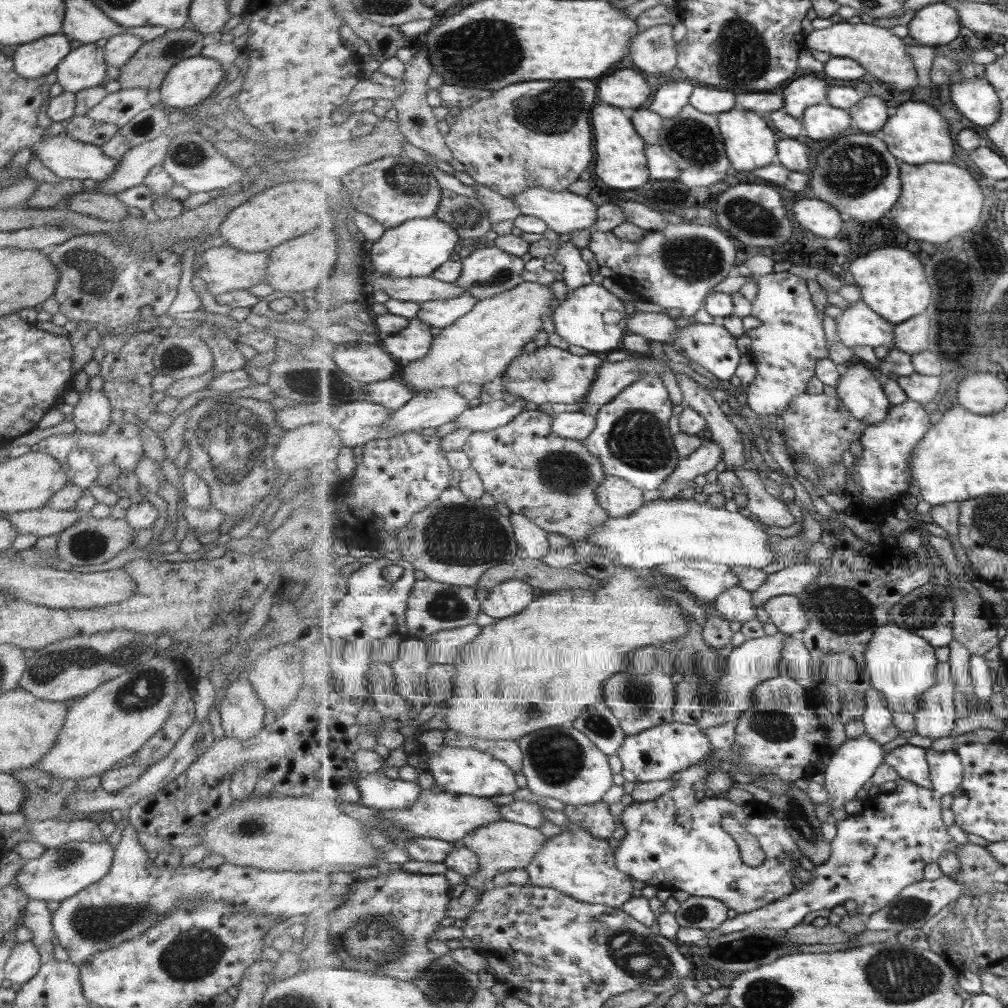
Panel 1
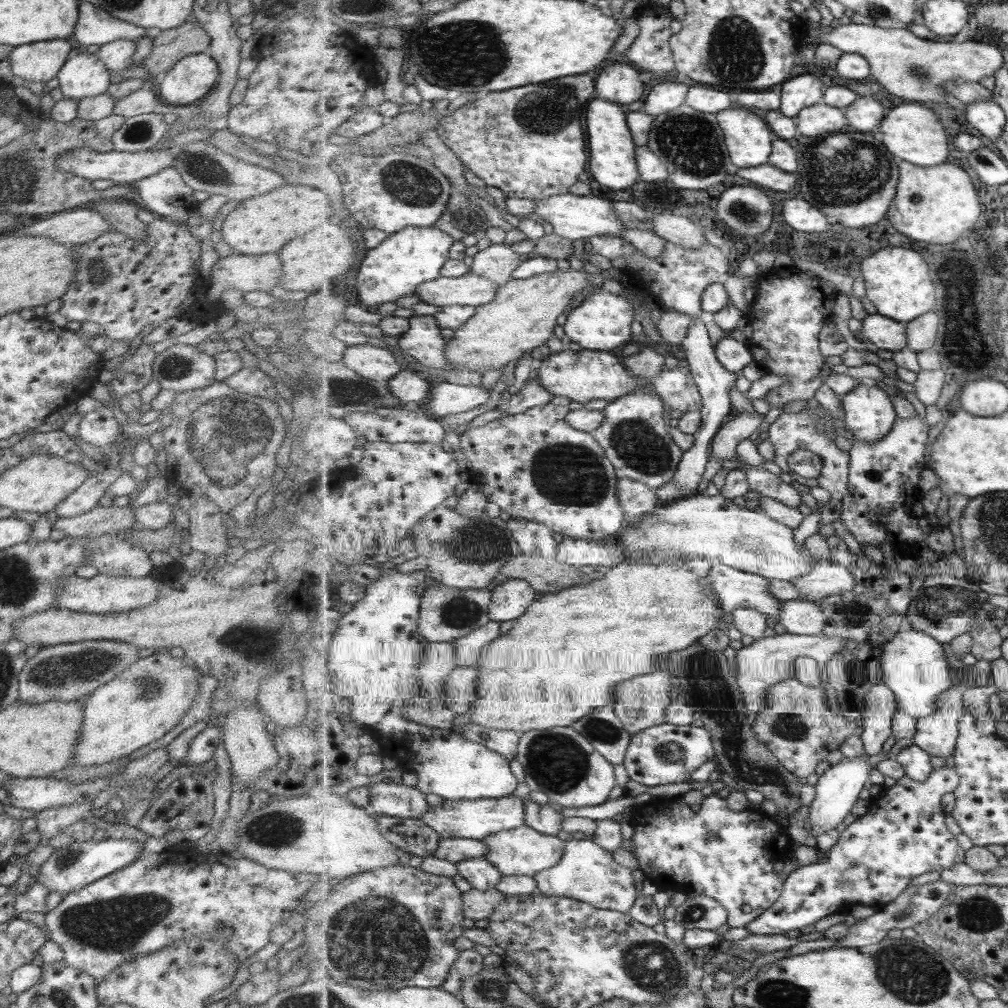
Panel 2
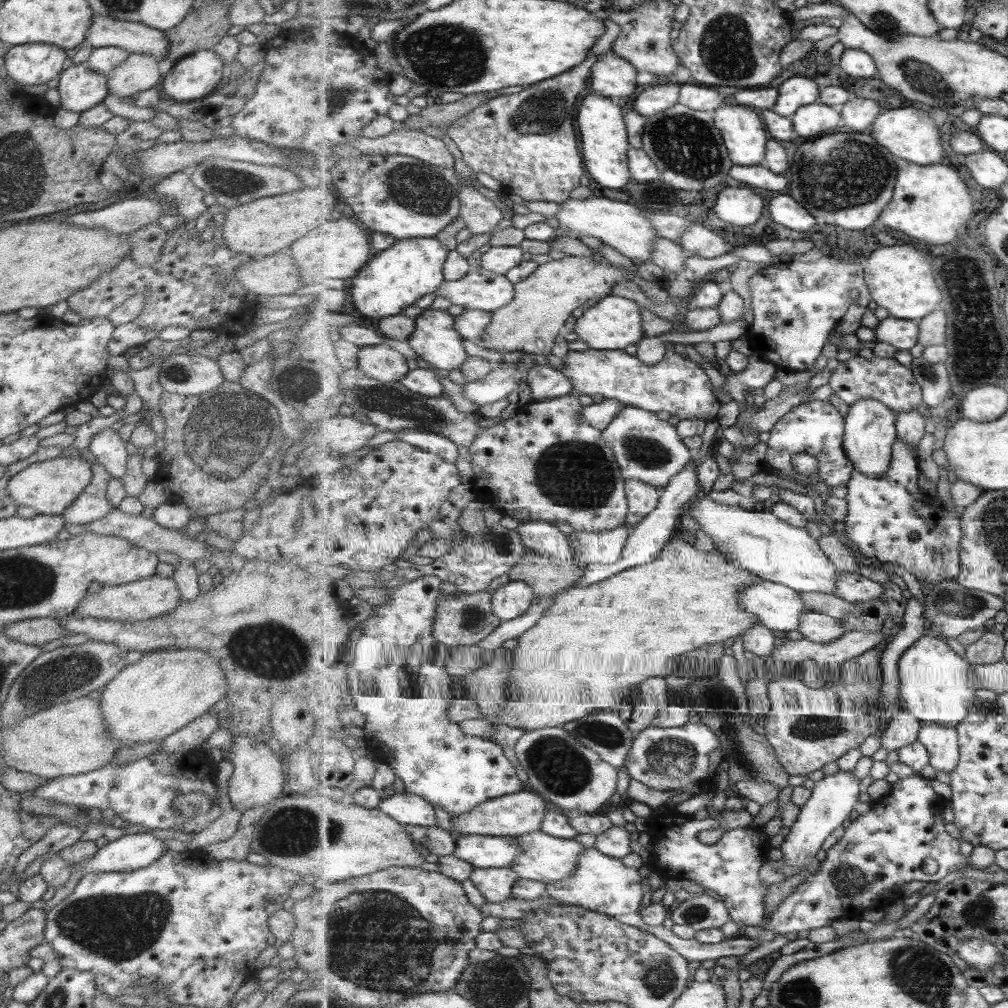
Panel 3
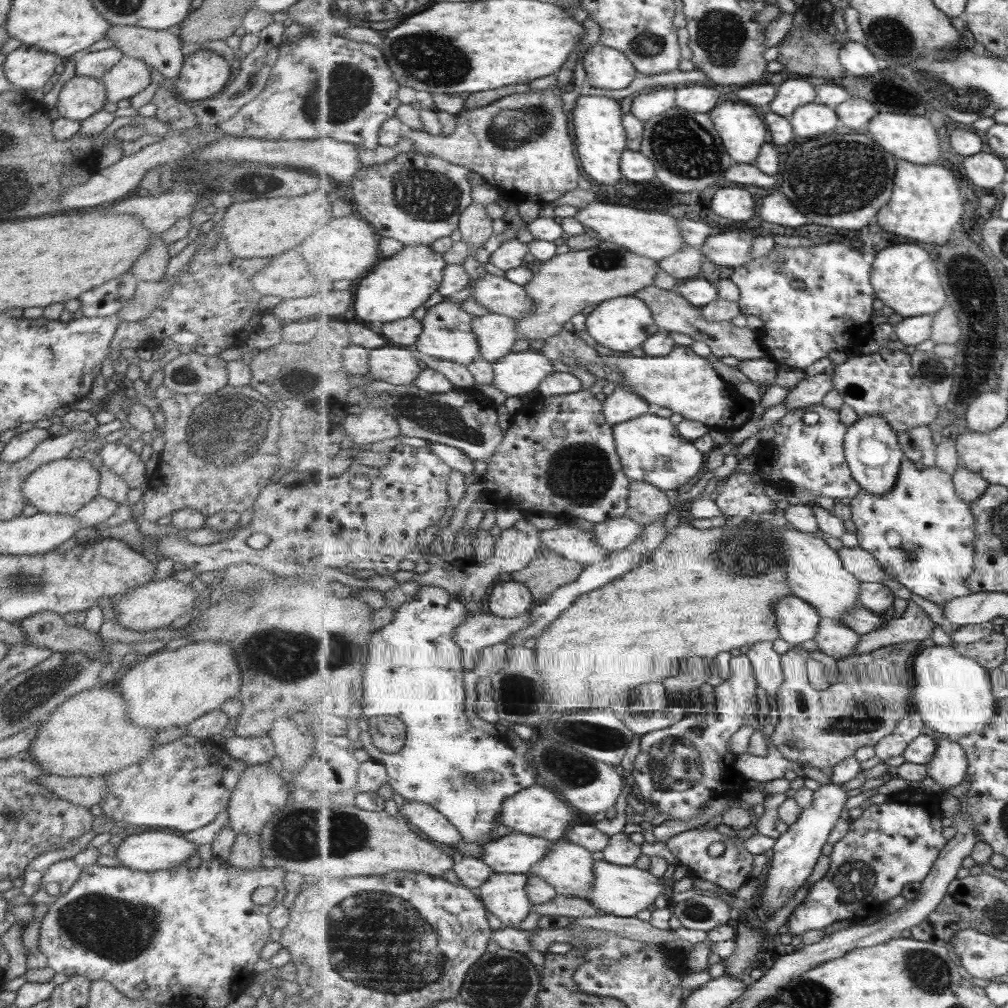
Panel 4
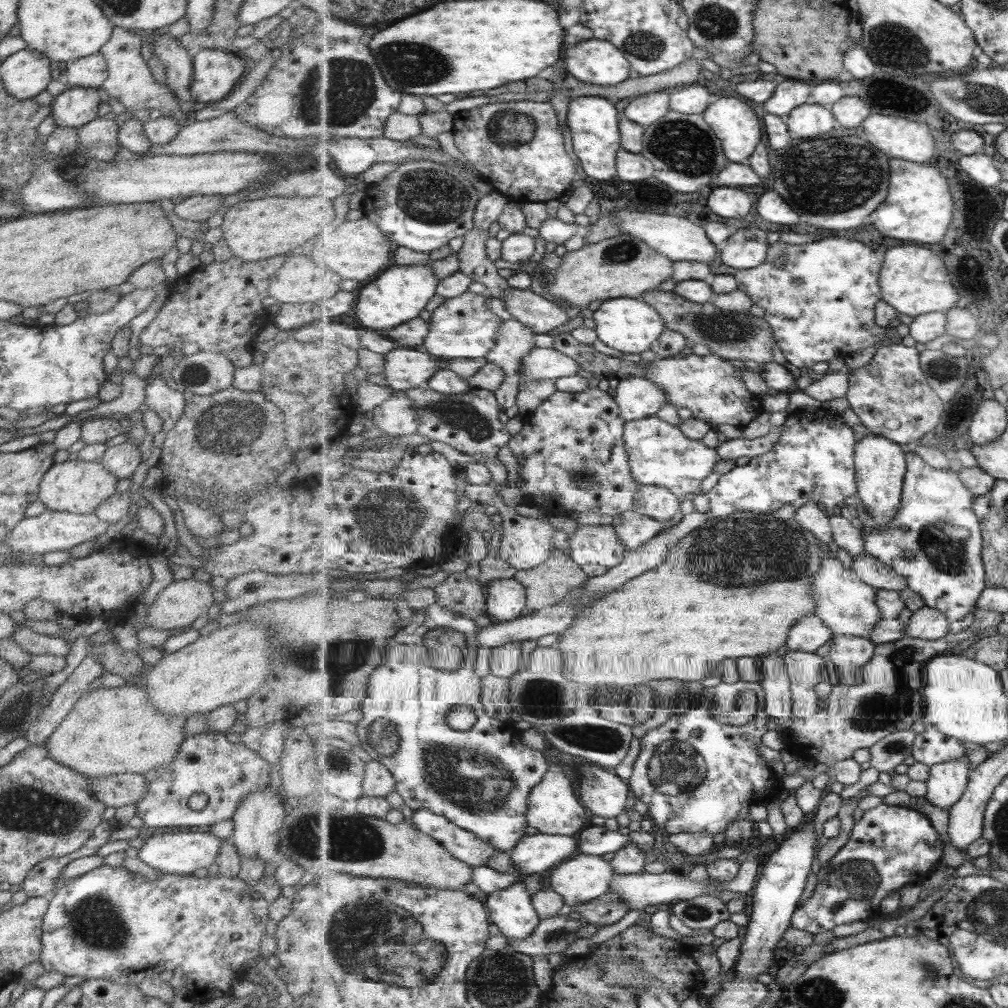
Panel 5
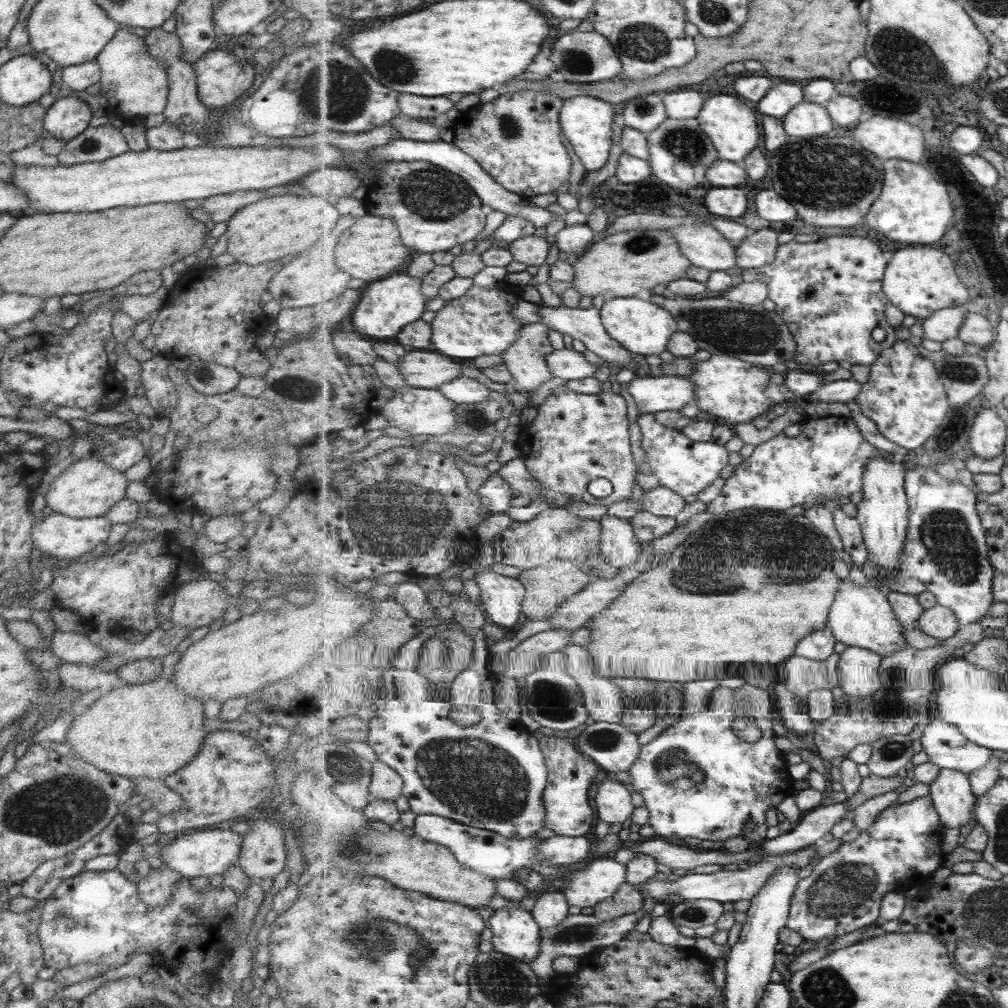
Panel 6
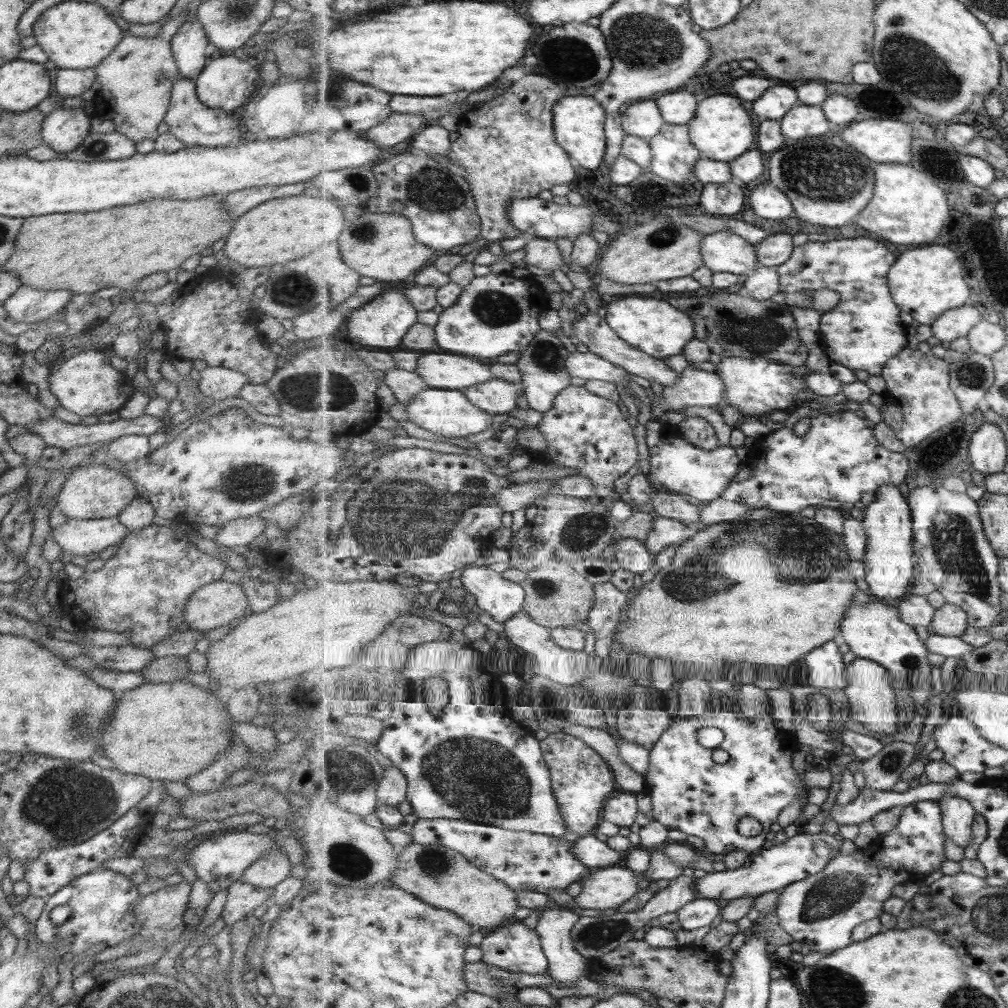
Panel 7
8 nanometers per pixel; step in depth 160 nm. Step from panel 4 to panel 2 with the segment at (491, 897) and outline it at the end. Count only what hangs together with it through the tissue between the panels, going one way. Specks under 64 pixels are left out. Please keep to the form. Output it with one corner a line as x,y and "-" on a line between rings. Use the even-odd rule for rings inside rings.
485,857
464,860
456,865
459,869
459,875
465,878
475,889
495,889
498,880
503,876
496,869
496,866

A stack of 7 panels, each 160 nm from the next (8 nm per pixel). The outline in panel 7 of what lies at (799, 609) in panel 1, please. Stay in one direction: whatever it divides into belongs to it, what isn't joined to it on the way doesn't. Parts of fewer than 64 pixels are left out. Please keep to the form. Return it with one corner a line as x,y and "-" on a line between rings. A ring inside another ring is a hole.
857,657
847,667
849,686
844,690
848,698
850,716
867,729
885,734
896,734
898,728
898,708
895,687
890,681
887,668
871,659

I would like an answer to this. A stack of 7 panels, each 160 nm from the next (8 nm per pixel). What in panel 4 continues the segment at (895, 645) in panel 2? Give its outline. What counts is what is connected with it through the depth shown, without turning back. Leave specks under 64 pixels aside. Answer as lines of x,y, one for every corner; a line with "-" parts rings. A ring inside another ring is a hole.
928,643
914,658
915,689
913,704
931,730
950,738
984,731
997,716
990,670
979,661
963,656
957,645

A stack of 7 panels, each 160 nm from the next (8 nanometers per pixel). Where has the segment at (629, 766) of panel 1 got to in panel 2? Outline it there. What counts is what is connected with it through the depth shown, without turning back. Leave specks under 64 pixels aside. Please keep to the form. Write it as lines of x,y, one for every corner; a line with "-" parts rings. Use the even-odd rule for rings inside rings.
663,723
632,735
624,766
631,780
650,787
685,782
701,764
716,758
713,737
704,726

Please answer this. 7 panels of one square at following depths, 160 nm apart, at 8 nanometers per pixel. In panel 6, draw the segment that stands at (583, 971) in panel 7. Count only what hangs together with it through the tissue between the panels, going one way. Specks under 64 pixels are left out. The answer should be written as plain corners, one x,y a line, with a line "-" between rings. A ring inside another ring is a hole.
553,889
549,893
538,896
531,911
541,929
549,928
557,926
569,916
569,905
565,893

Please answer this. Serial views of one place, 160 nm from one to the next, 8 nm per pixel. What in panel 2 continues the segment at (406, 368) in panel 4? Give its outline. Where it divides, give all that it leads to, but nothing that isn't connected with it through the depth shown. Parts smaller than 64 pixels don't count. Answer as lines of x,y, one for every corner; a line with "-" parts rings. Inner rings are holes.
369,343
349,347
341,361
359,376
384,383
404,369
389,350

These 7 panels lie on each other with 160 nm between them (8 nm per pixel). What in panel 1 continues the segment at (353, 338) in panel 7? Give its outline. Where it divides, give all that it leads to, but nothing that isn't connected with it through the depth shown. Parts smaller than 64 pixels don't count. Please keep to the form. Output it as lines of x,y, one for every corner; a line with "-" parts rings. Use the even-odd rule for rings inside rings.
436,216
408,220
398,227
386,229
383,236
375,244
366,248
367,269
373,268
373,271
395,278
431,276
453,256
453,252
457,252
460,241
460,234
457,230
444,220
439,220

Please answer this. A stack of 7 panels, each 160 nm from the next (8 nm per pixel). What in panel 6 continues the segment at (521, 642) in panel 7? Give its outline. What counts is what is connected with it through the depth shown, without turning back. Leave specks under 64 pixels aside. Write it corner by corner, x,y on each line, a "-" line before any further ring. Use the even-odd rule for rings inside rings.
567,644
563,651
567,654
567,674
579,684
591,721
621,722
623,702
619,688
597,675
594,659
583,646

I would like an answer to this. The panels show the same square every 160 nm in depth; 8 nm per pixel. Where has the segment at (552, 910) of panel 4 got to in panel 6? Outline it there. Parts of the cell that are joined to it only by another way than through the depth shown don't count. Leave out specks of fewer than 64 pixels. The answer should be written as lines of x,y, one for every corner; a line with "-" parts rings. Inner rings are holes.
623,883
615,895
592,907
593,914
601,920
613,920
643,908
643,894
638,885

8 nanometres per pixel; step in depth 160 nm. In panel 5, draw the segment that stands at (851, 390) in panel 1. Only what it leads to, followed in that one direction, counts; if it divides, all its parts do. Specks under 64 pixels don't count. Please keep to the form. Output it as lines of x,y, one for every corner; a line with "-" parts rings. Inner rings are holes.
867,433
855,447
854,463
858,477
858,494
870,515
878,522
879,532
887,532
902,503
905,475
908,469
907,448
877,433

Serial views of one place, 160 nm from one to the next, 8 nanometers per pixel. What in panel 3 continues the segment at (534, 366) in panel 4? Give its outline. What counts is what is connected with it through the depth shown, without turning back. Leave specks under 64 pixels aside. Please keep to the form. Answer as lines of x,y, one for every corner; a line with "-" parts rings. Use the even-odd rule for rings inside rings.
496,363
492,371
483,379
466,382
462,392
467,400
478,406
493,404
497,400
505,400
519,382
526,380
523,373
517,369
516,363

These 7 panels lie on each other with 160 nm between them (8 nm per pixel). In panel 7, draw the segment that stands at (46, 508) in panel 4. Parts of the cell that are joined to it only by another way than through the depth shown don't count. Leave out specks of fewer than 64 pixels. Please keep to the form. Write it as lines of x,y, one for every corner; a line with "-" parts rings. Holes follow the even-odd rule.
92,462
75,467
70,475
66,476
54,498
54,506
67,519
100,519
116,516
135,496
137,487
130,478
119,471
106,468
105,465

